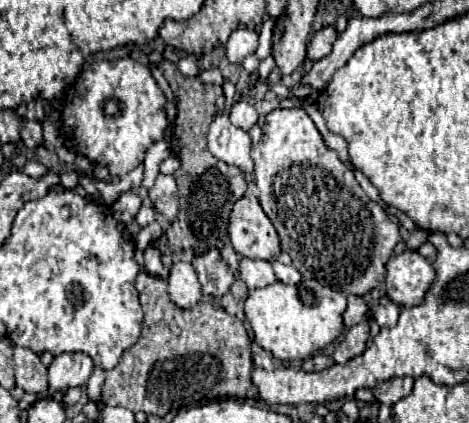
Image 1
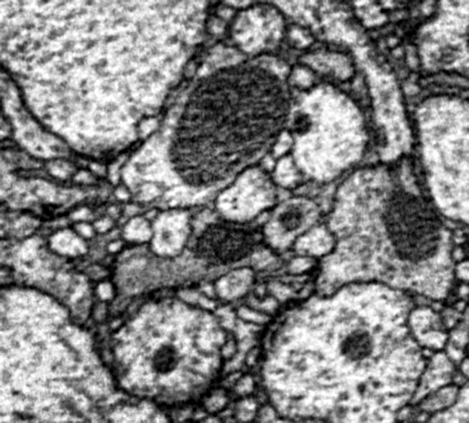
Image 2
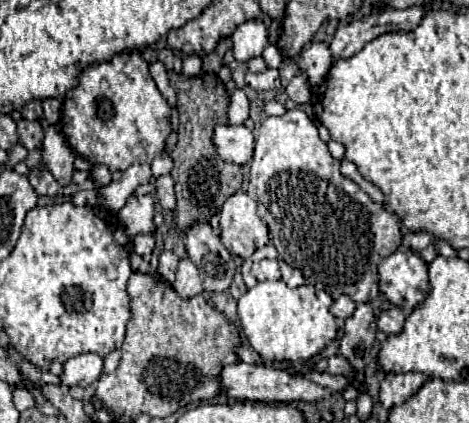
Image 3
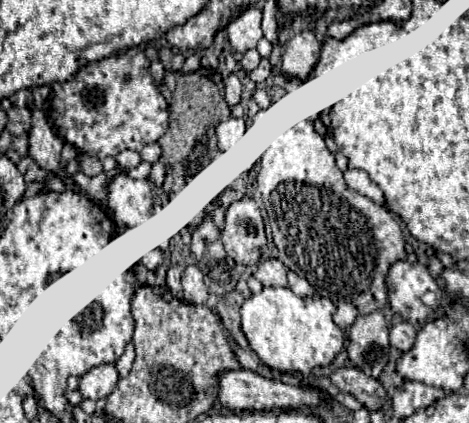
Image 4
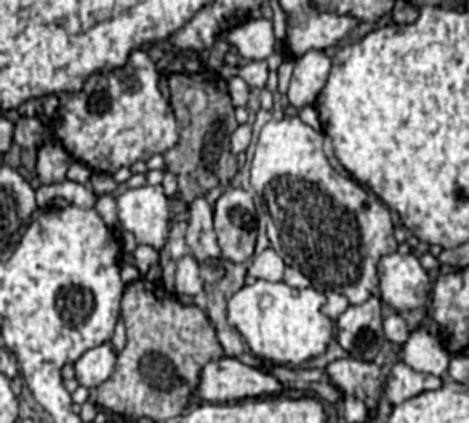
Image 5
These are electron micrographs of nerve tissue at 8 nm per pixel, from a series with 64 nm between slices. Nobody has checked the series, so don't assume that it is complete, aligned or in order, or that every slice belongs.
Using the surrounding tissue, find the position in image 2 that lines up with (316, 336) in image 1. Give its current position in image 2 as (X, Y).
(336, 102)

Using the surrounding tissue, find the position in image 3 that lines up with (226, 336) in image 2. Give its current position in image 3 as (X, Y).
(116, 173)

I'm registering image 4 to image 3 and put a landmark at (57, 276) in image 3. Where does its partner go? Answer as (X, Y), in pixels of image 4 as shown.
(45, 261)

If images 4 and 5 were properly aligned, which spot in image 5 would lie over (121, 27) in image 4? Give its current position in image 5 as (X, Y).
(123, 29)

